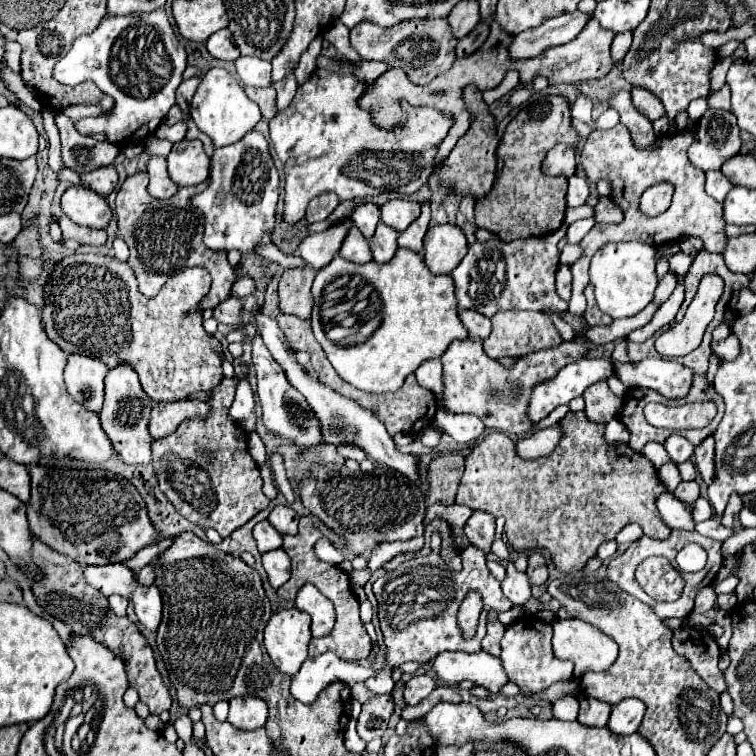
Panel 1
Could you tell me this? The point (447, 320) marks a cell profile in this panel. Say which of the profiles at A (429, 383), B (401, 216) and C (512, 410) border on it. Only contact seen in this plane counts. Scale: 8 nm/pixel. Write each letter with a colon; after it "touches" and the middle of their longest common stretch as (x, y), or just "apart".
A: touches (426, 360)
B: apart
C: touches (450, 344)

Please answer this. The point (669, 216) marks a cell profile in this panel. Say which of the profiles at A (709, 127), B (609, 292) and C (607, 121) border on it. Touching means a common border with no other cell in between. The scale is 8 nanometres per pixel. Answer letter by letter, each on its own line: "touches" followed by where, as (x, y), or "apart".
A: touches (688, 157)
B: touches (613, 242)
C: touches (606, 129)

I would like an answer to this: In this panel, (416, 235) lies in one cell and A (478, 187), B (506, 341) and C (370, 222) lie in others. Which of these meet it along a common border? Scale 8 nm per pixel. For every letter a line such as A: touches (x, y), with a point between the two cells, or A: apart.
A: apart
B: apart
C: apart

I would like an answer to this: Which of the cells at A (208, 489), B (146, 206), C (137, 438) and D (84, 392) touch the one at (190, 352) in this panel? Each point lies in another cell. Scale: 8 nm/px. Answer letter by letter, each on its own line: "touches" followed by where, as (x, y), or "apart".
A: touches (217, 384)
B: touches (169, 277)
C: touches (138, 378)
D: touches (90, 356)

